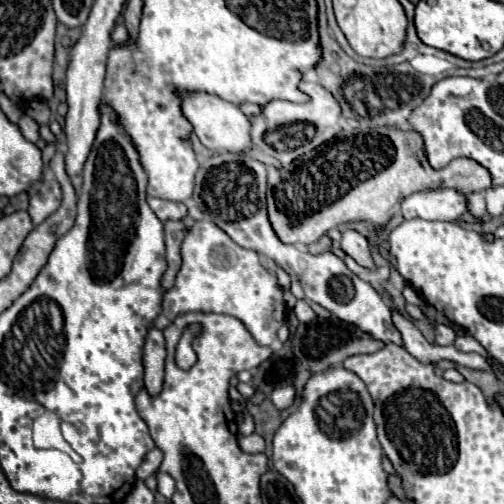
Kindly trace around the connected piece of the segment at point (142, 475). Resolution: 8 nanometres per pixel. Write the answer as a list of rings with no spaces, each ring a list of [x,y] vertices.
[[[152,449],[152,451],[144,457],[142,465],[136,469],[136,477],[138,477],[138,479],[146,479],[146,477],[154,475],[154,473],[158,471],[160,463],[162,463],[162,451],[160,451],[160,449]]]

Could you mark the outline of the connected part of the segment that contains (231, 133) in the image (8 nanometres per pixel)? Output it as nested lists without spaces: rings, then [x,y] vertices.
[[[178,91],[180,93],[180,109],[182,115],[190,121],[194,133],[202,141],[204,147],[212,151],[232,151],[242,153],[248,151],[250,145],[250,129],[248,129],[248,117],[230,101],[220,99],[218,95],[210,95],[204,91]]]

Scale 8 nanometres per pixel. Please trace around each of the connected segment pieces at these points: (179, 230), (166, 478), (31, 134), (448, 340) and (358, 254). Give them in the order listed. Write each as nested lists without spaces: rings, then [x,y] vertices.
[[[166,221],[164,223],[164,235],[166,235],[166,261],[168,261],[168,269],[162,277],[162,287],[164,291],[172,289],[174,285],[174,279],[176,279],[176,273],[182,265],[182,259],[180,259],[180,243],[184,239],[184,233],[186,233],[186,227],[182,221]]]
[[[162,471],[156,473],[156,479],[158,479],[158,491],[160,491],[166,499],[170,499],[172,493],[174,493],[174,479],[172,479],[168,473],[162,473]]]
[[[24,115],[24,117],[20,117],[20,121],[18,121],[16,125],[20,127],[22,135],[24,135],[30,143],[36,143],[36,141],[40,139],[40,133],[38,133],[38,123],[36,123],[32,117]]]
[[[438,325],[436,327],[436,341],[438,341],[438,345],[452,345],[454,339],[456,339],[456,333],[454,333],[452,327],[448,327],[448,325]]]
[[[346,229],[342,233],[342,249],[344,253],[348,253],[358,265],[366,267],[366,269],[376,269],[374,261],[372,261],[372,253],[370,253],[370,243],[364,235],[352,231],[352,229]]]

